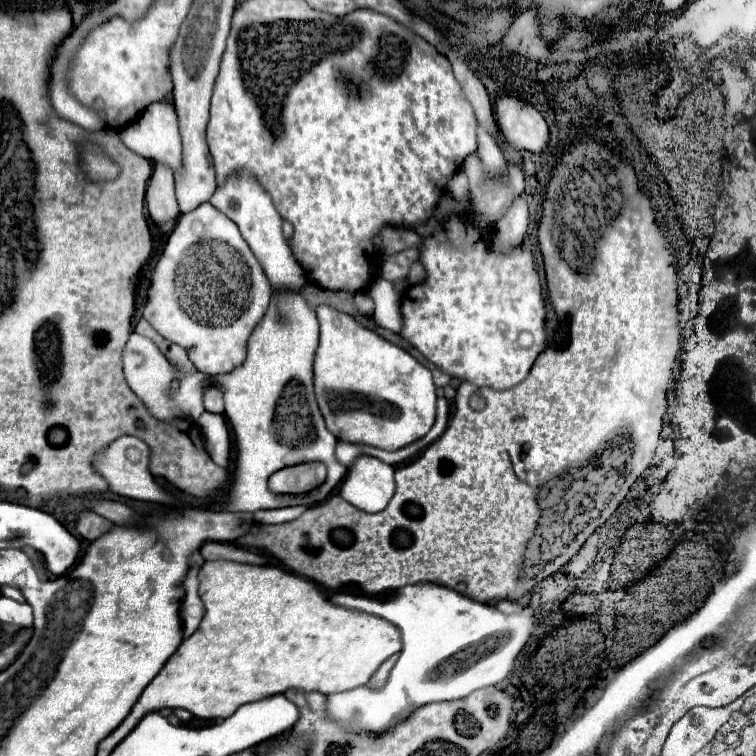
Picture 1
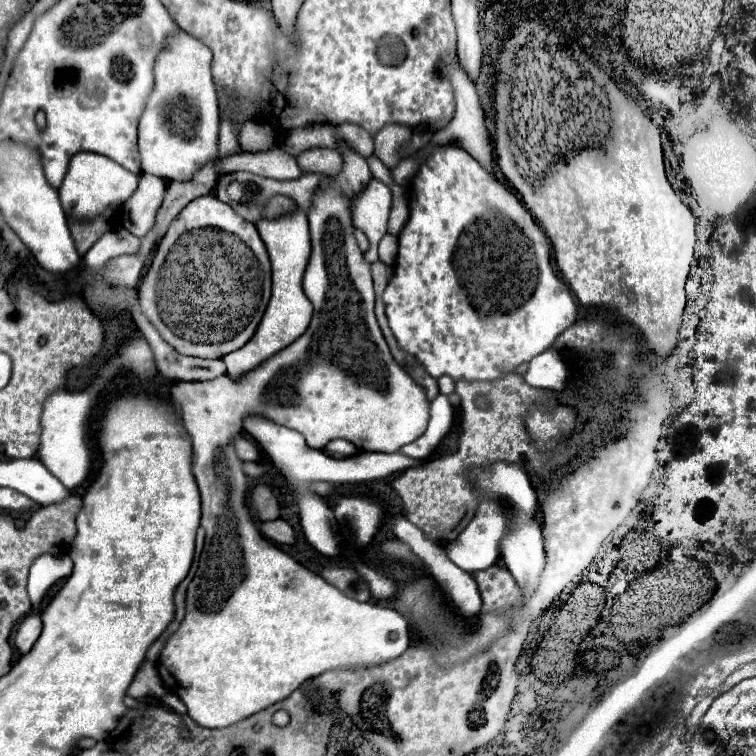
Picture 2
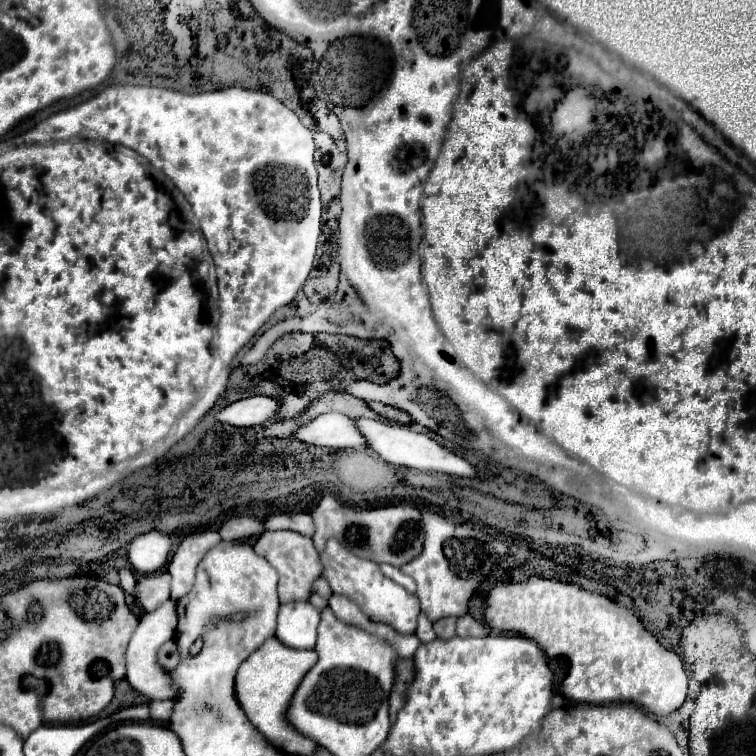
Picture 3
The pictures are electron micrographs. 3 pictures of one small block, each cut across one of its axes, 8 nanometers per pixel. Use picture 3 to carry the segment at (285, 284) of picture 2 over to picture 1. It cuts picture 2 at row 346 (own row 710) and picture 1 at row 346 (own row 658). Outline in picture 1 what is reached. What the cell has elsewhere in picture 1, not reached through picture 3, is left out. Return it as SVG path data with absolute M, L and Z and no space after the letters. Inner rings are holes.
M274 292L264 320L248 338L244 364L228 374L214 376L214 384L224 396L226 416L236 434L238 464L226 500L210 510L258 512L288 506L312 506L326 500L334 486L344 478L348 468L334 458L338 440L326 430L314 398L312 362L316 344L318 320L302 292ZM304 462L324 462L328 466L328 480L308 494L274 494L268 490L268 478L274 472Z

